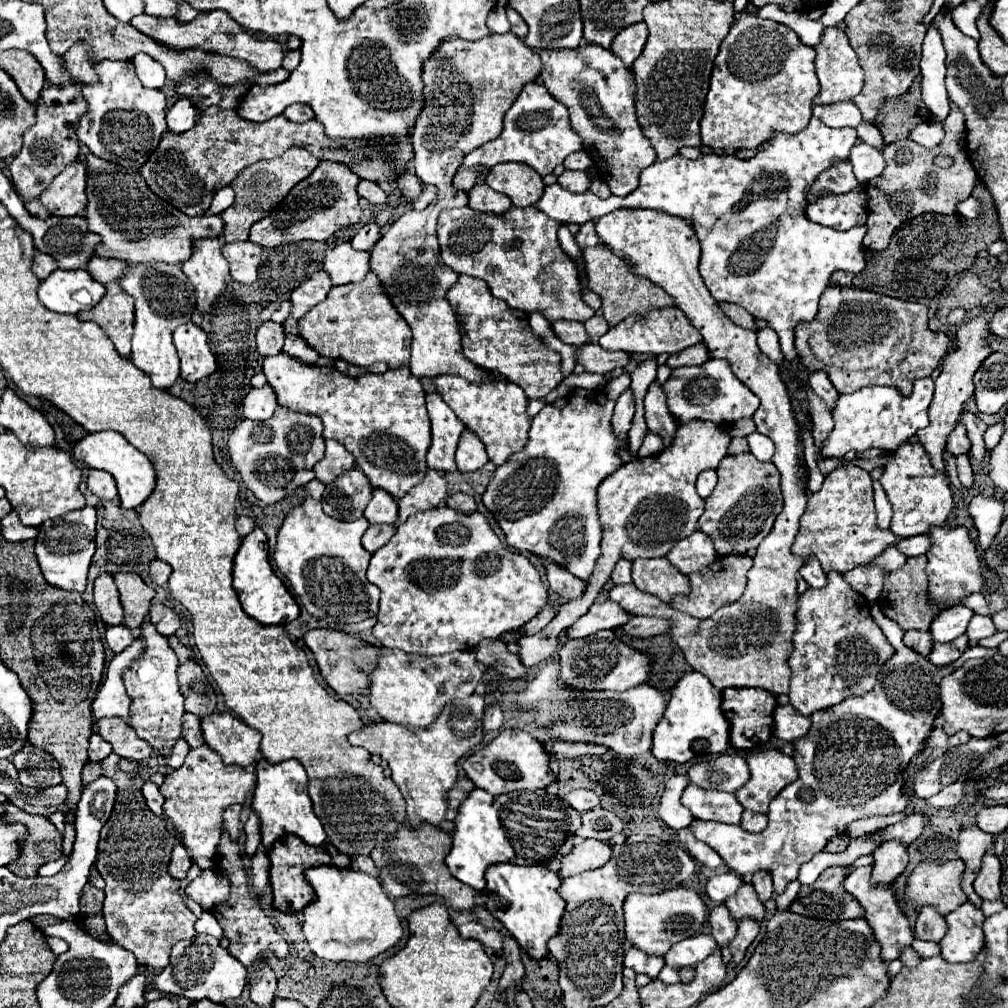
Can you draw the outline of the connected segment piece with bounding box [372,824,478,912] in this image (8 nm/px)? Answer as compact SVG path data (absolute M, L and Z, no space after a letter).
M422 824L420 828L400 826L396 838L388 838L372 852L372 860L380 870L382 888L388 896L410 896L410 894L436 894L442 896L456 912L472 912L476 906L476 890L462 884L452 872L446 868L444 856L450 852L450 834L434 828L430 824Z

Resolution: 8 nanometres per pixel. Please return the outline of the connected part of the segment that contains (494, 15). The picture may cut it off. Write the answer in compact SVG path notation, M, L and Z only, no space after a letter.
M498 4L492 12L490 12L490 16L488 16L488 28L490 28L490 32L492 34L504 34L504 32L508 32L508 26L510 26L510 22L508 22L508 18L506 18L506 12L504 12L504 4Z

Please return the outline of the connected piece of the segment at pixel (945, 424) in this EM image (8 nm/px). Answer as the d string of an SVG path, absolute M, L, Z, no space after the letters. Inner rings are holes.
M988 304L988 306L982 306L980 314L972 320L968 320L966 324L962 324L956 332L956 338L958 338L958 348L952 350L944 362L942 362L942 372L940 376L936 378L936 392L934 392L934 400L930 404L930 424L926 428L922 428L922 432L916 432L916 438L918 442L922 442L922 446L926 448L930 460L932 460L932 466L938 470L938 472L944 472L946 466L944 466L944 450L946 450L946 438L948 434L956 428L956 424L960 422L960 414L964 412L964 402L974 394L974 382L972 382L972 376L976 374L976 370L980 368L980 364L984 362L984 358L992 352L990 344L986 342L988 336L992 334L990 332L990 316L996 312L996 306L994 304Z

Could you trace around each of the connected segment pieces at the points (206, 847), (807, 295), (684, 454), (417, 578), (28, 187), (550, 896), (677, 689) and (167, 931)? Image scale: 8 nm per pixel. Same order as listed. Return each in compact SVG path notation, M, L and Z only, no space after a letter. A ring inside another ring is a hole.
M208 746L192 748L182 768L166 776L164 784L160 786L162 794L166 796L164 816L172 822L172 828L180 834L184 848L194 856L194 864L198 864L200 868L214 866L216 844L220 840L218 830L222 828L222 812L226 806L244 802L246 794L254 786L256 786L254 772L242 766L226 766L222 758Z
M812 118L808 128L804 128L798 134L776 132L776 136L772 136L766 142L768 148L760 150L750 160L720 154L704 154L696 160L688 160L676 154L668 160L656 160L652 166L642 170L640 186L624 198L610 196L606 200L600 200L592 192L574 194L564 190L560 184L552 184L546 186L544 196L536 202L536 208L540 208L546 216L564 224L586 224L588 220L604 216L616 208L662 210L668 214L682 216L684 220L690 220L702 244L700 274L714 300L744 306L752 316L766 320L780 336L780 348L784 352L784 358L794 360L796 358L794 330L800 322L812 322L816 318L820 296L830 284L830 274L834 270L846 270L856 274L862 272L864 268L862 258L862 238L866 234L864 226L838 232L834 228L814 224L804 216L806 194L810 190L812 180L816 180L820 172L830 168L830 164L846 160L850 148L856 142L858 132L854 128L834 130L822 124L818 118Z
M696 420L682 424L676 430L672 446L664 452L648 458L636 458L614 474L610 474L598 486L598 518L602 526L602 556L598 558L596 572L586 586L586 592L576 600L568 600L560 606L560 612L554 620L534 636L520 638L520 660L526 668L544 664L558 650L558 634L574 624L602 594L604 584L610 580L610 572L620 558L658 558L666 556L674 544L696 530L696 522L704 512L704 500L698 496L694 484L702 470L708 466L718 466L720 460L728 454L730 434L720 424Z
M448 506L418 512L398 524L388 544L372 554L368 580L380 588L380 612L372 628L374 638L386 648L420 656L472 650L486 638L494 640L504 632L518 630L548 604L548 588L534 564L504 546L486 516L480 512L464 514Z
M76 84L48 86L42 92L42 102L36 106L36 124L24 134L24 146L10 164L10 174L16 192L24 200L40 198L40 194L52 184L52 180L72 164L80 154L76 136L78 118L86 112L86 102Z
M496 864L486 872L486 890L480 892L484 908L492 912L508 932L518 940L522 950L534 958L542 960L548 956L546 942L554 938L560 930L560 920L566 908L566 902L558 894L562 878L548 870L546 866L514 866L514 864Z
M700 672L686 674L674 688L664 718L654 730L652 754L666 762L690 762L698 756L718 756L730 748L730 724L722 712L722 692Z
M114 752L102 760L104 776L114 778L114 782L118 784L114 812L112 812L110 820L104 824L102 834L100 834L100 844L98 844L98 870L100 870L102 878L106 880L106 888L104 888L106 900L104 900L102 914L106 920L106 932L110 934L110 938L114 942L118 942L126 950L130 950L136 956L136 960L142 962L146 968L162 970L170 962L172 946L180 940L194 938L194 934L196 934L194 924L198 918L182 902L182 896L178 892L180 882L168 874L168 864L170 864L172 848L176 844L176 834L166 828L164 818L154 816L154 812L150 812L150 808L146 808L146 802L142 796L144 780L138 774L122 772L118 768L118 762L120 762L120 756Z

